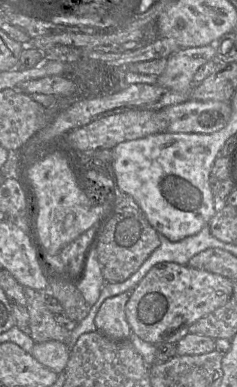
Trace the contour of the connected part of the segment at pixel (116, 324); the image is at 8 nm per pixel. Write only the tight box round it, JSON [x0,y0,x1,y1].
[95,291,131,341]

